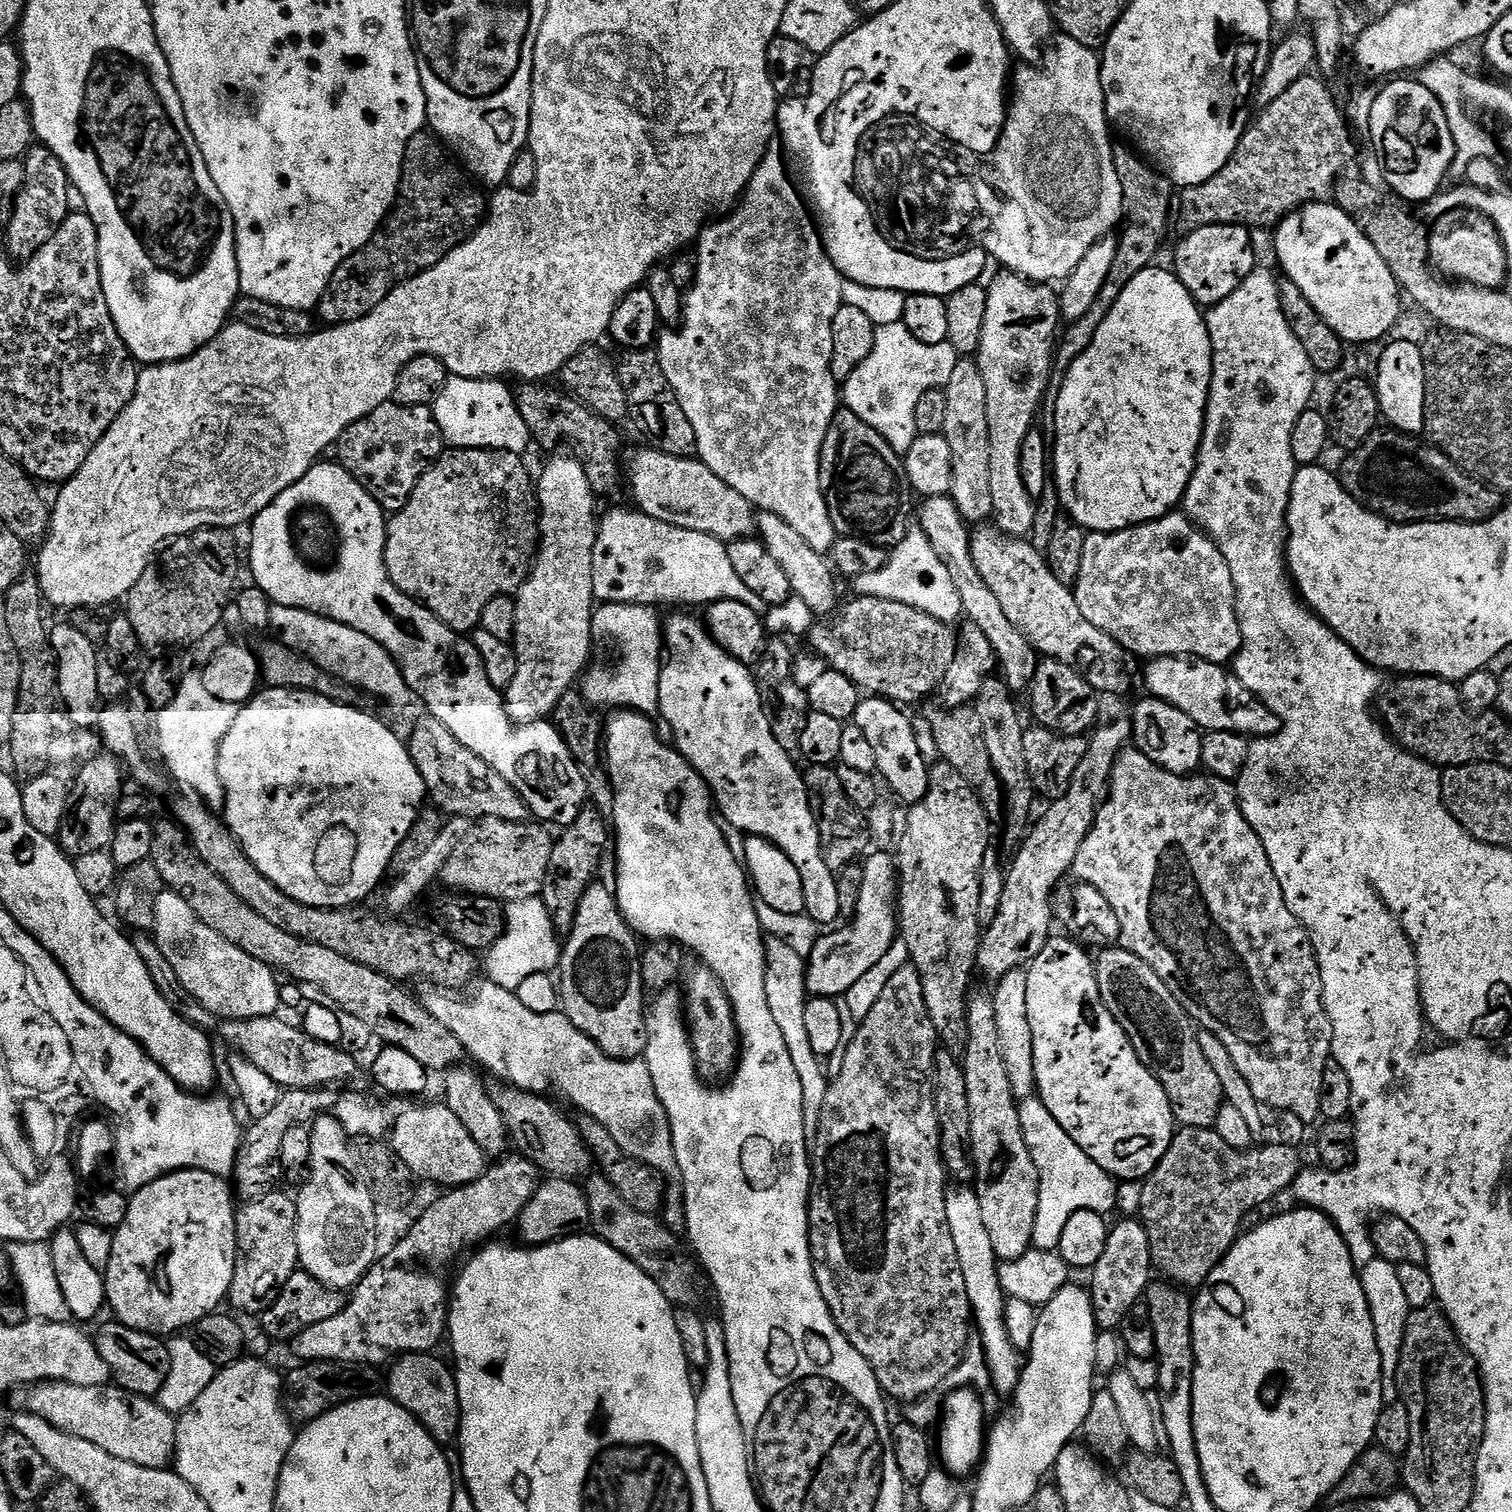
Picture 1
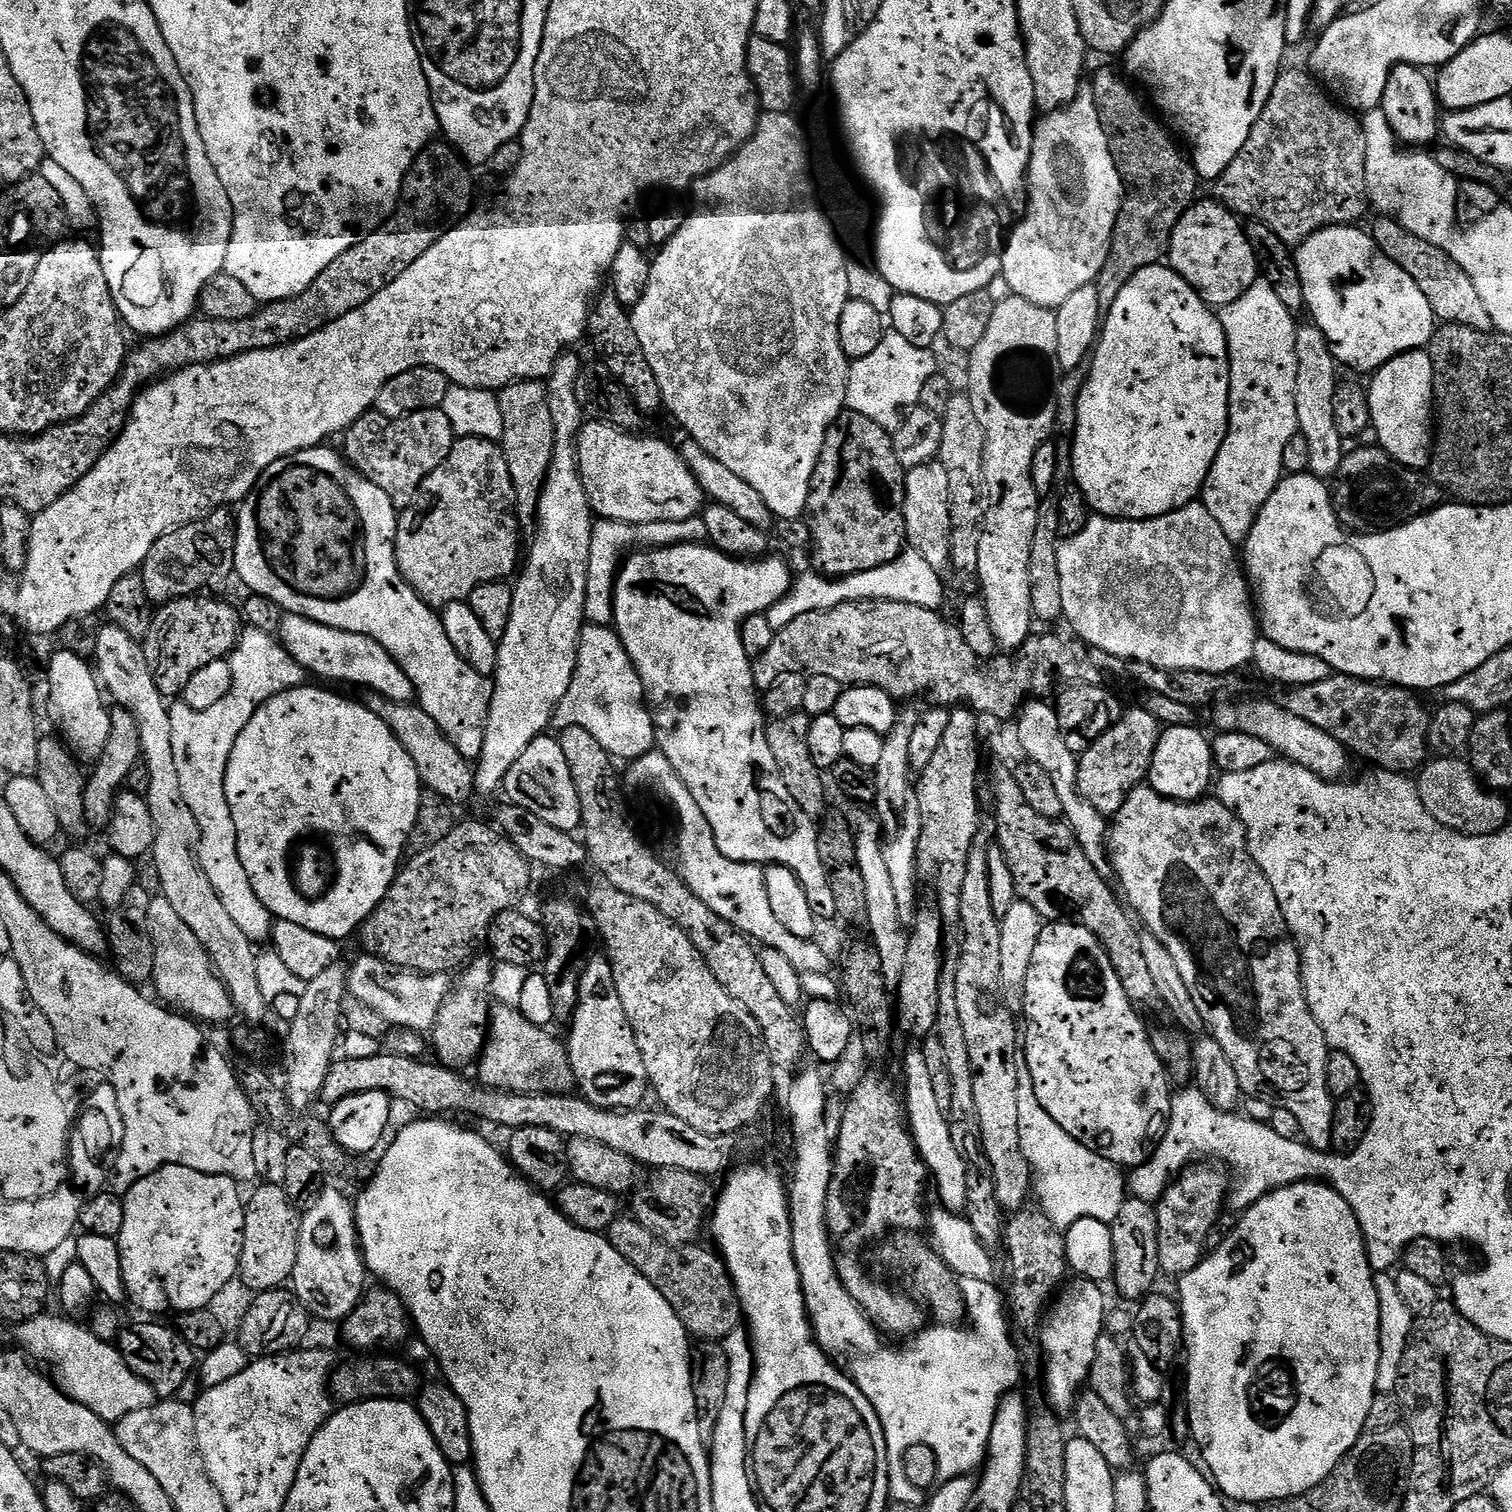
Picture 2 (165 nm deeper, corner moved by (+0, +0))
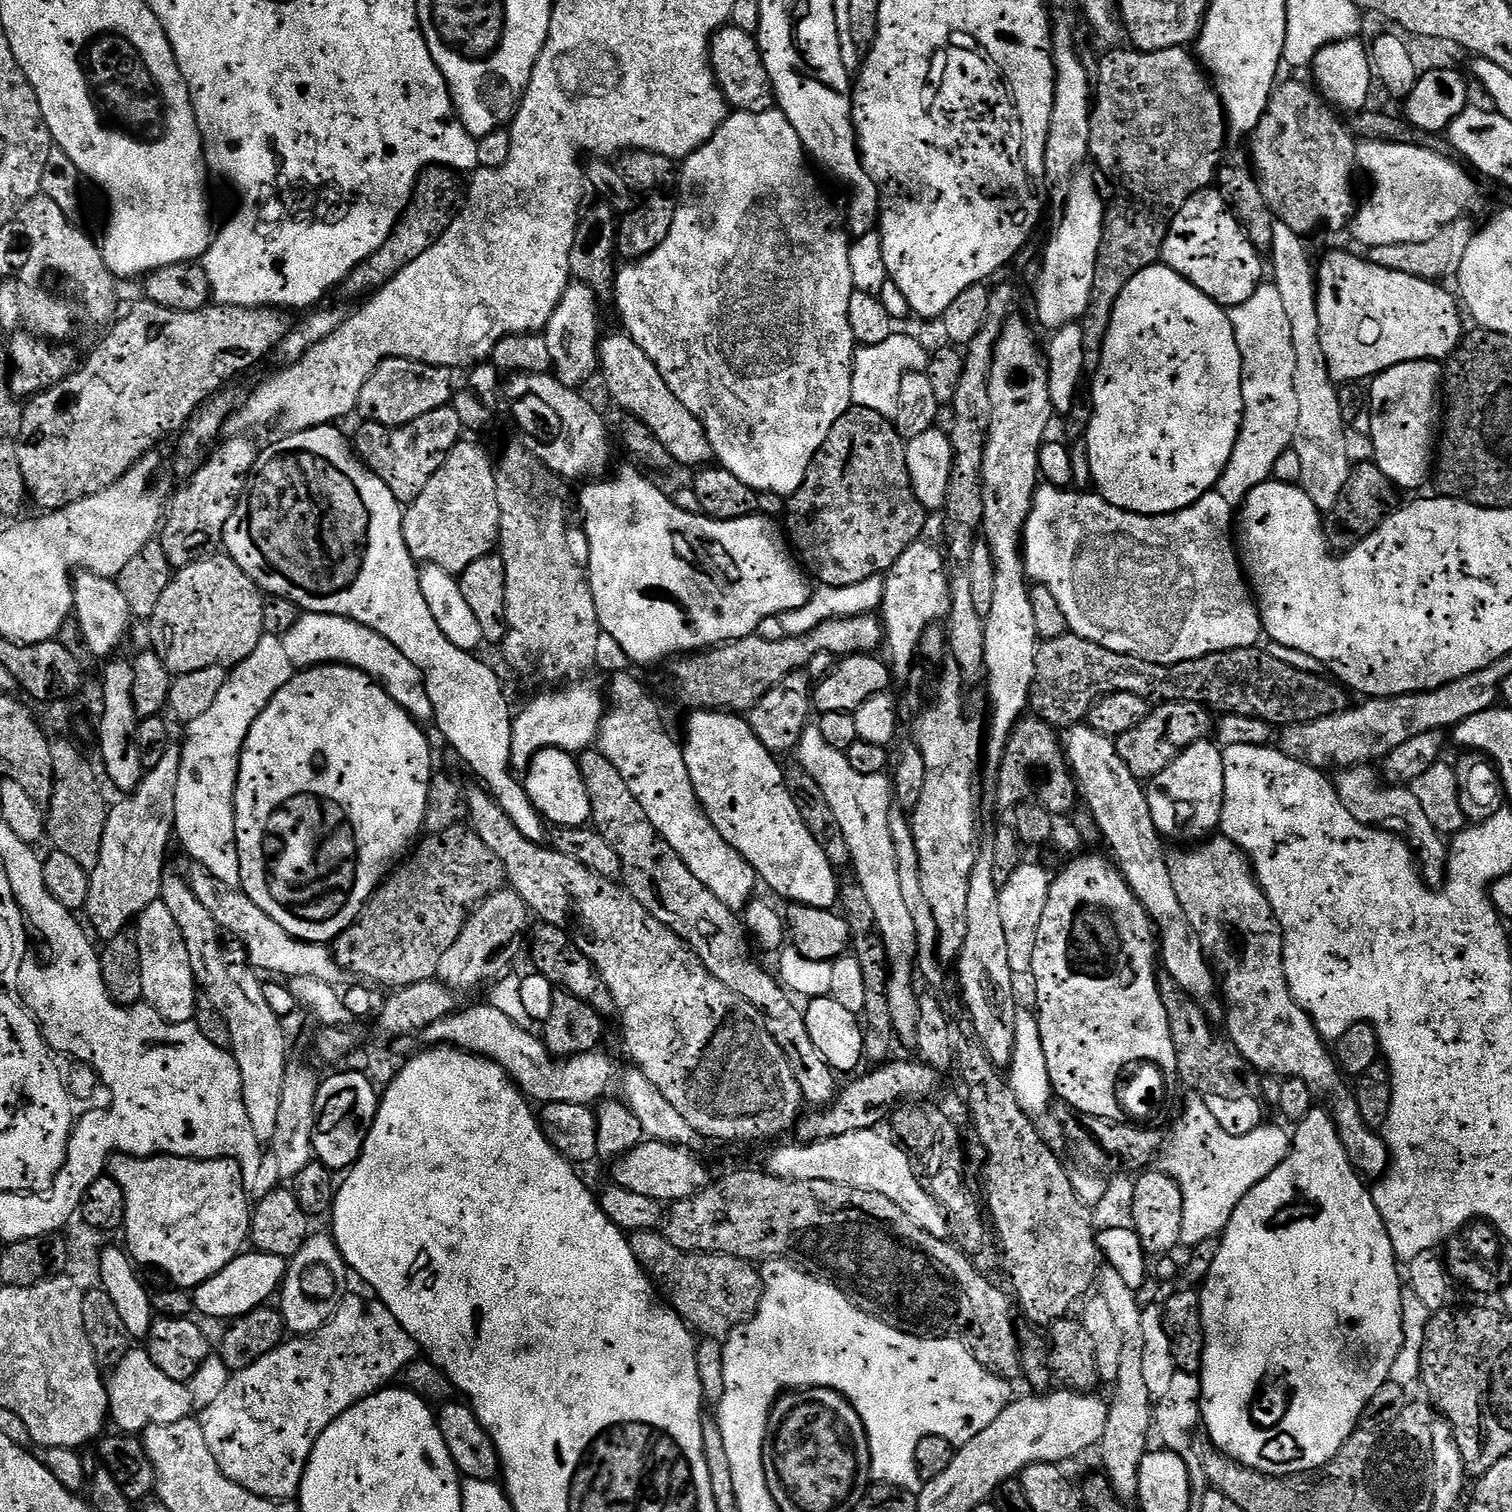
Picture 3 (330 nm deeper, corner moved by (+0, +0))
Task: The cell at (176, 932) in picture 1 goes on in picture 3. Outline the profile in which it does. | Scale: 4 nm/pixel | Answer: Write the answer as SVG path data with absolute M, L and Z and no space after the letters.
M155 900L134 924L134 935L138 942L140 969L142 970L143 1003L151 1006L158 1015L171 1024L187 1024L196 1015L198 985L196 975L190 964L190 954L186 954L186 942L178 922L166 910L164 901Z

